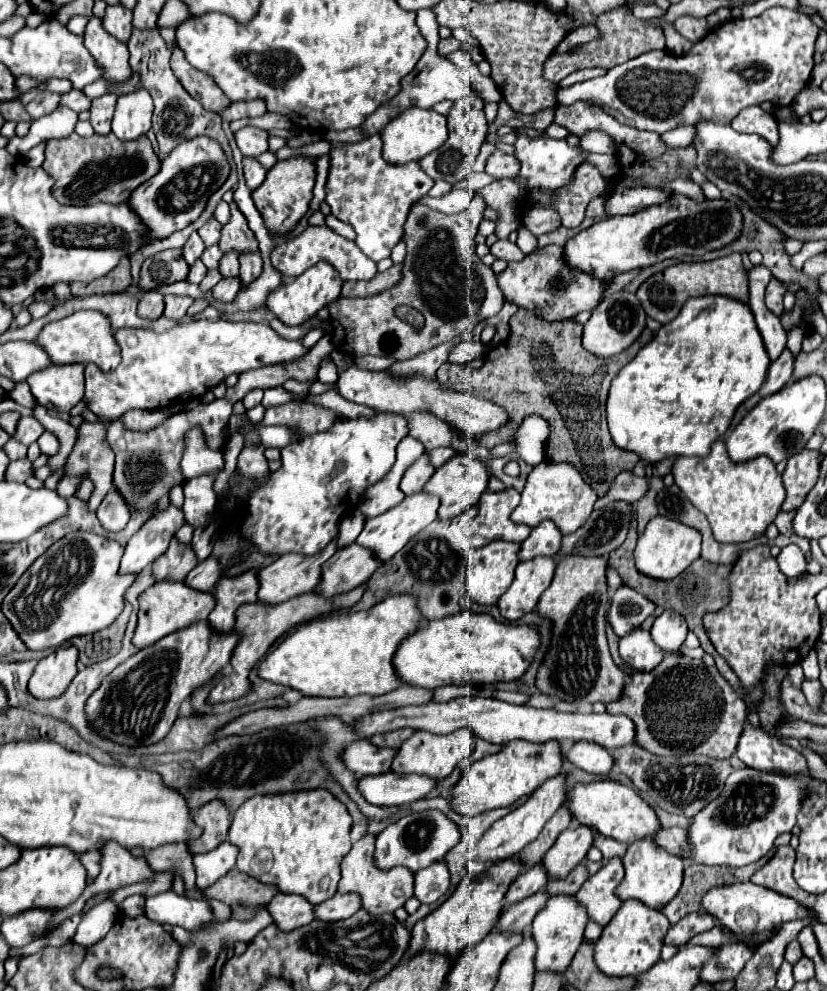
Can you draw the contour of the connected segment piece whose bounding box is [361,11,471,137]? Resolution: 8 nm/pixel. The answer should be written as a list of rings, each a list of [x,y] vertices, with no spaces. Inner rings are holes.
[[[419,11],[417,13],[417,25],[421,29],[421,33],[425,35],[425,41],[429,43],[427,45],[427,51],[423,53],[423,57],[419,59],[415,71],[411,71],[411,75],[407,75],[407,79],[403,79],[401,83],[401,91],[387,103],[383,103],[375,113],[371,113],[365,123],[361,125],[361,131],[363,131],[363,137],[371,137],[371,135],[377,135],[381,133],[381,129],[385,129],[385,125],[399,117],[403,111],[411,109],[411,107],[419,107],[419,109],[431,109],[435,103],[439,101],[457,101],[461,97],[465,97],[469,91],[471,91],[471,83],[469,83],[469,75],[465,71],[461,71],[459,67],[455,67],[449,59],[441,57],[437,53],[437,43],[439,43],[439,25],[435,23],[435,15],[433,11]]]

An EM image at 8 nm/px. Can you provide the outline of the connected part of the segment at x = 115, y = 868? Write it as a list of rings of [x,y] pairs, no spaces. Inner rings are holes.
[[[107,841],[107,843],[101,845],[99,853],[101,853],[101,873],[99,873],[99,877],[95,879],[95,883],[91,887],[85,888],[79,899],[66,909],[56,912],[49,922],[47,932],[58,927],[58,924],[55,922],[63,923],[72,916],[81,913],[86,901],[93,895],[107,893],[107,891],[117,889],[117,887],[133,885],[137,881],[147,881],[147,879],[151,879],[155,875],[149,869],[145,859],[135,859],[119,843]]]

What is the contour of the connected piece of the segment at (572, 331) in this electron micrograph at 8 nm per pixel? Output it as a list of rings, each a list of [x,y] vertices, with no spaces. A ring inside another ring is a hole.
[[[519,309],[515,315],[511,315],[511,335],[505,343],[499,347],[493,347],[481,369],[471,369],[467,365],[455,365],[455,363],[443,363],[437,371],[437,381],[451,389],[451,391],[467,391],[471,395],[479,395],[487,401],[493,401],[511,415],[511,421],[507,427],[495,431],[493,435],[479,437],[479,445],[483,447],[495,447],[501,443],[507,443],[513,431],[519,429],[521,421],[529,415],[543,417],[549,427],[551,435],[545,445],[547,461],[553,463],[569,463],[577,467],[577,471],[583,475],[587,485],[593,487],[593,491],[599,497],[605,497],[609,493],[611,483],[619,475],[619,459],[625,459],[629,453],[623,455],[619,451],[609,435],[607,419],[605,419],[605,401],[609,393],[609,385],[613,377],[619,373],[621,367],[625,367],[645,343],[653,339],[653,331],[645,329],[641,337],[625,349],[621,355],[615,357],[595,357],[581,345],[581,323],[575,323],[575,319],[555,321],[549,323],[541,319],[539,315],[533,315],[531,311]],[[549,347],[549,357],[535,351]]]

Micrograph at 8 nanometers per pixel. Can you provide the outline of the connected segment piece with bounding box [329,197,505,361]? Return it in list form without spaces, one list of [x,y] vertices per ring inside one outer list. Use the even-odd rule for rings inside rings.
[[[477,197],[477,209],[471,209],[471,213],[443,215],[441,225],[439,211],[429,209],[423,203],[413,205],[405,223],[405,237],[409,237],[409,253],[403,263],[405,279],[393,289],[373,297],[341,297],[331,303],[329,313],[335,349],[355,357],[379,355],[405,361],[443,341],[451,341],[465,327],[471,329],[479,321],[497,315],[505,303],[503,293],[499,291],[491,267],[483,265],[475,255],[475,235],[483,219],[483,209],[485,203]],[[397,305],[409,305],[421,311],[425,317],[421,331],[395,317]]]

